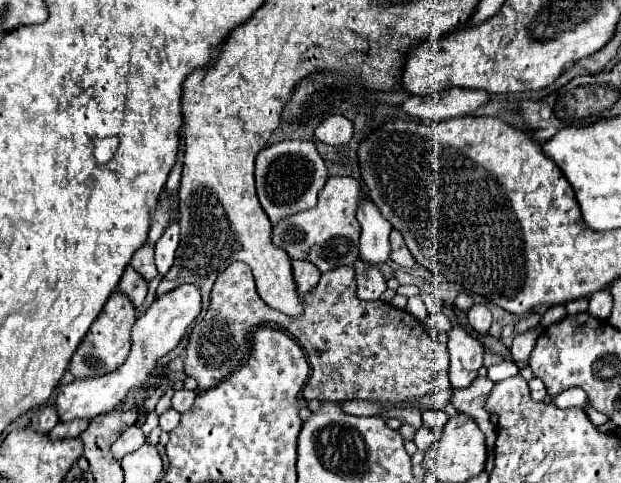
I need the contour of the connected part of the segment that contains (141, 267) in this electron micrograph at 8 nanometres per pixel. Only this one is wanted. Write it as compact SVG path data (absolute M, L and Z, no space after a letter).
M146 242L146 244L132 256L130 264L132 264L132 268L134 268L138 274L142 274L142 276L150 282L150 280L158 274L158 272L156 272L156 266L154 266L154 246Z

